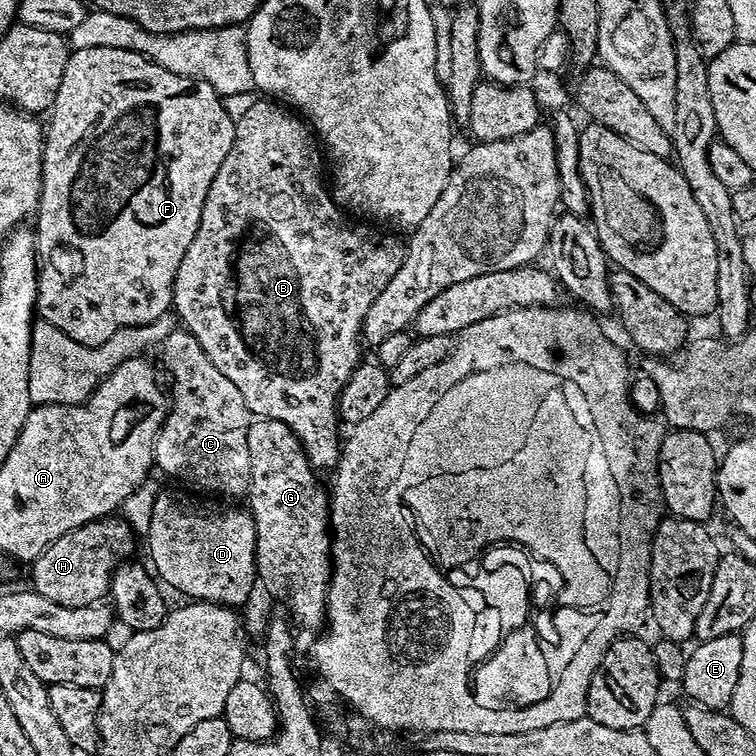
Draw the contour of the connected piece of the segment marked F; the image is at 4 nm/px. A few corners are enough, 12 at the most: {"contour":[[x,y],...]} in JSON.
{"contour":[[78,49],[46,120],[36,311],[101,344],[172,308],[236,120]]}

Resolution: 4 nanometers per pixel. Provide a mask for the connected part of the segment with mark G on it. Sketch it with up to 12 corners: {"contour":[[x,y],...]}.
{"contour":[[253,419],[256,574],[319,629],[329,489],[290,426]]}

